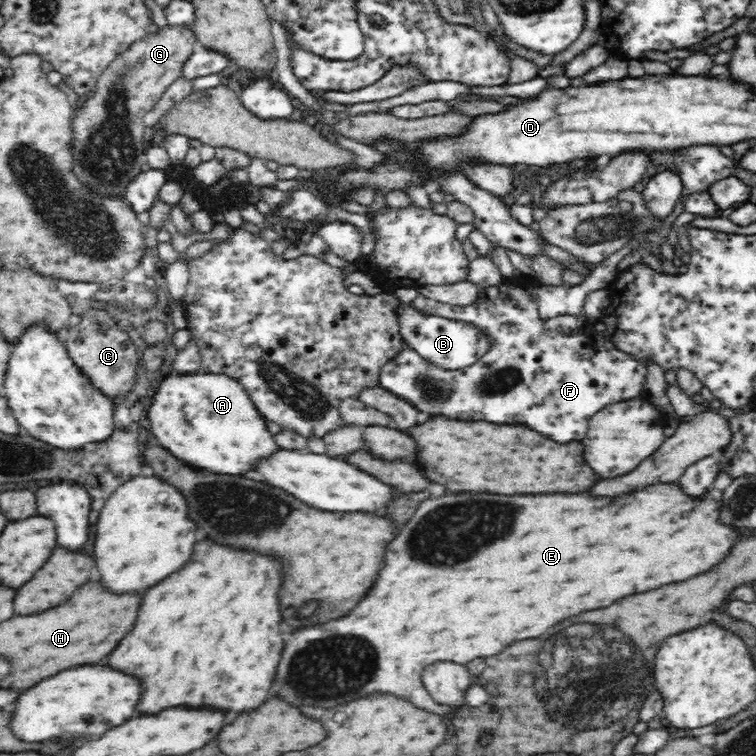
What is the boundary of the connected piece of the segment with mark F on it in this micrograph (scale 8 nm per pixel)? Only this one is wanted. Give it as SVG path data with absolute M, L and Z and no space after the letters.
M502 283L480 288L476 300L468 306L444 304L419 294L413 300L413 305L418 310L474 325L486 337L487 350L472 366L460 370L444 370L422 360L414 349L406 346L381 370L379 385L396 396L405 398L420 412L444 414L458 420L488 420L492 424L526 424L528 428L542 432L556 442L582 440L593 414L614 402L630 401L643 396L647 365L607 344L601 332L590 331L586 324L588 316L562 315L543 320L539 317L539 312L536 312L533 301L522 308L522 295L526 295L526 291L520 284L512 286Z

